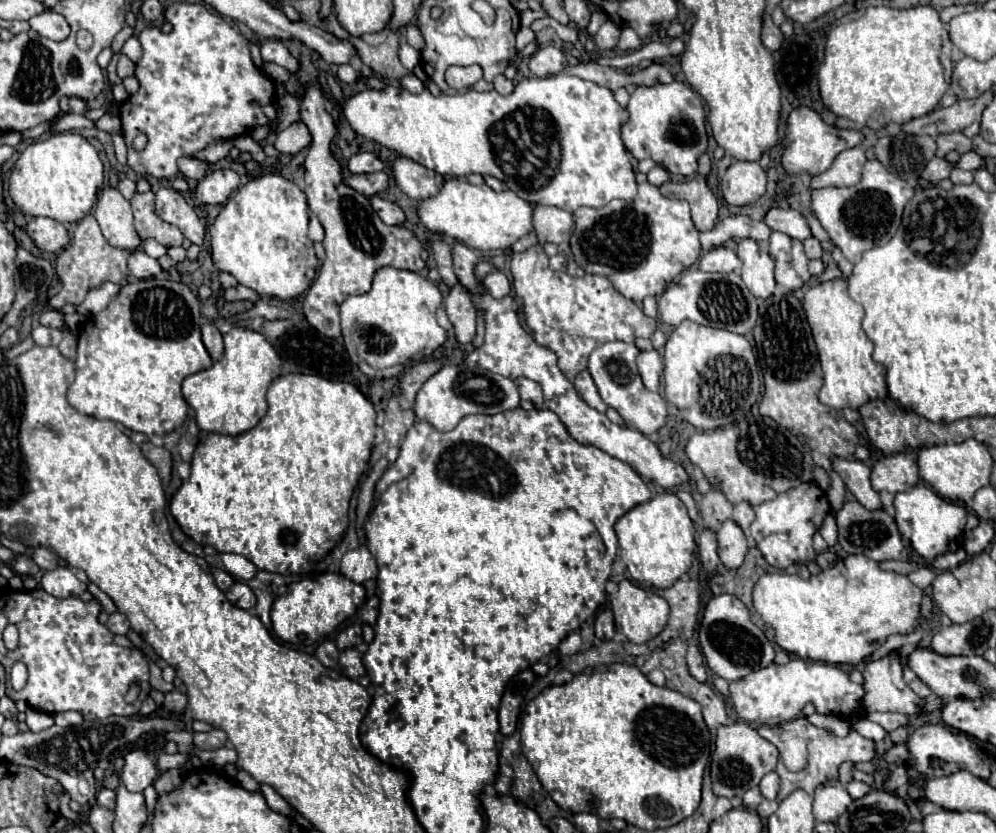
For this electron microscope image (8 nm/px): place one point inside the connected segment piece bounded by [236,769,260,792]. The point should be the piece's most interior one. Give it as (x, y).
(243, 779)

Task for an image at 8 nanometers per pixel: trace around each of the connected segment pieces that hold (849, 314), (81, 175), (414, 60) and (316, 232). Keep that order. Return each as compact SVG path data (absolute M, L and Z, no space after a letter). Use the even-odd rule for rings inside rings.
M830 280L810 288L804 294L802 306L806 312L806 320L812 328L820 366L824 372L824 386L818 394L818 400L834 410L840 410L846 406L856 410L868 400L886 398L888 390L884 380L884 368L872 360L874 344L866 336L866 332L862 332L862 326L860 326L864 318L864 308L862 304L854 302L848 296L846 282Z
M60 132L26 146L12 168L8 192L24 216L48 216L66 224L82 220L94 208L102 184L104 166L96 148L76 132Z
M402 44L400 46L400 62L408 70L412 70L412 68L416 68L420 64L420 52L414 50L414 48L410 48L410 44Z
M310 216L310 230L308 230L308 236L312 242L322 242L324 240L324 228L322 224L318 222L316 216Z

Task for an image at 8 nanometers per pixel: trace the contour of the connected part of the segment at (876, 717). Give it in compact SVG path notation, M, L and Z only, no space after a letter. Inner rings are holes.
M872 712L872 714L866 714L866 718L872 720L872 722L876 722L876 724L880 724L886 732L892 732L892 730L896 730L898 726L906 726L906 724L908 724L908 718L906 718L904 714L890 714L890 712L882 714L882 712Z

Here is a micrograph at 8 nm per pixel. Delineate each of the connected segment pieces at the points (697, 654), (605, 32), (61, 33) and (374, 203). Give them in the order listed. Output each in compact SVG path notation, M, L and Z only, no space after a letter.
M690 644L690 646L688 646L686 660L688 660L688 670L690 670L690 674L692 674L698 682L706 682L708 676L706 676L706 668L704 668L704 656L696 644Z
M604 22L602 28L596 32L594 42L600 50L612 50L618 46L618 36L620 36L620 28L614 22Z
M48 6L46 12L34 16L34 18L30 20L30 26L32 26L32 30L36 30L36 32L38 32L40 36L44 36L44 38L64 40L64 38L70 34L70 26L68 26L68 22L66 22L60 14L56 14L52 8L54 8L54 6Z
M372 196L370 198L370 206L378 212L378 216L386 224L404 224L404 212L394 202L388 202L388 200L380 198L380 196Z

